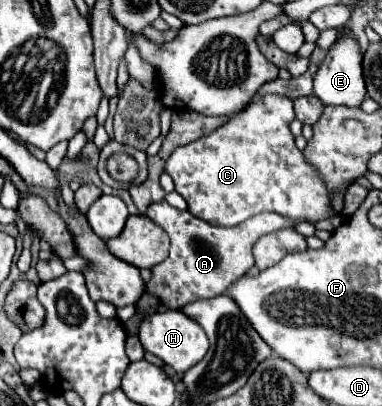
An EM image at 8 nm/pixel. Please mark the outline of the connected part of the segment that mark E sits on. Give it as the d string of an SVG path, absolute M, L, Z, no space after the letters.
M340 29L336 41L328 49L318 73L314 75L314 93L324 105L346 105L346 107L360 107L362 99L366 97L364 77L362 77L362 51L358 39L352 35L350 29Z

